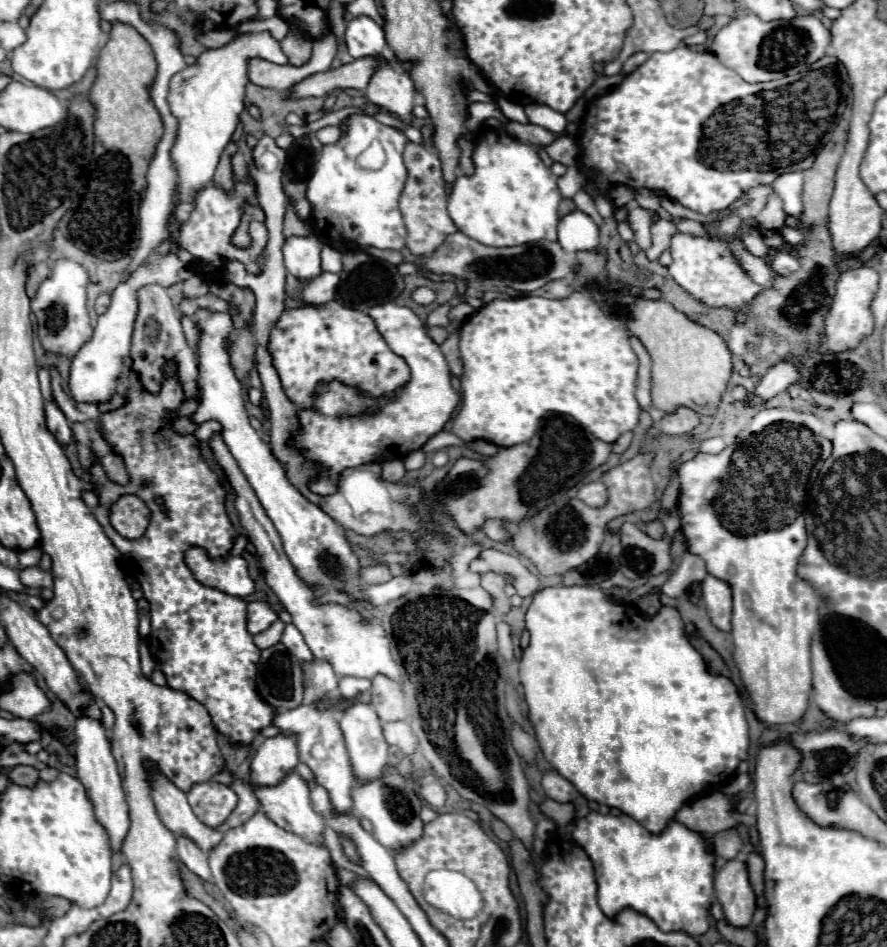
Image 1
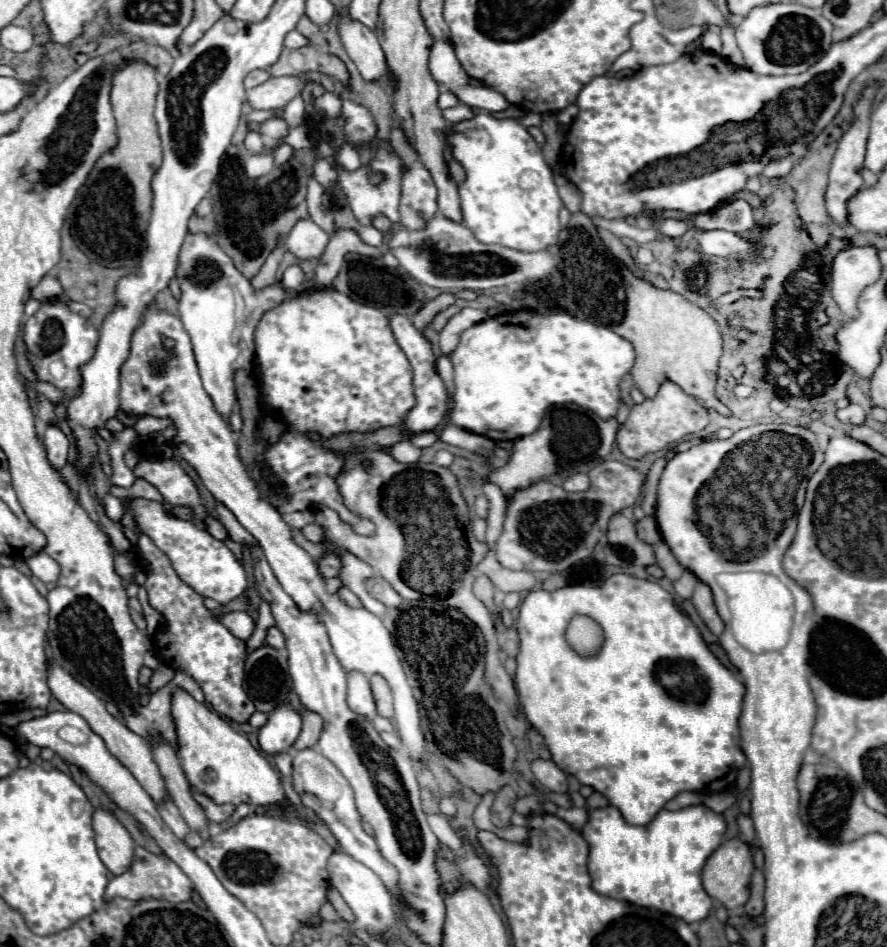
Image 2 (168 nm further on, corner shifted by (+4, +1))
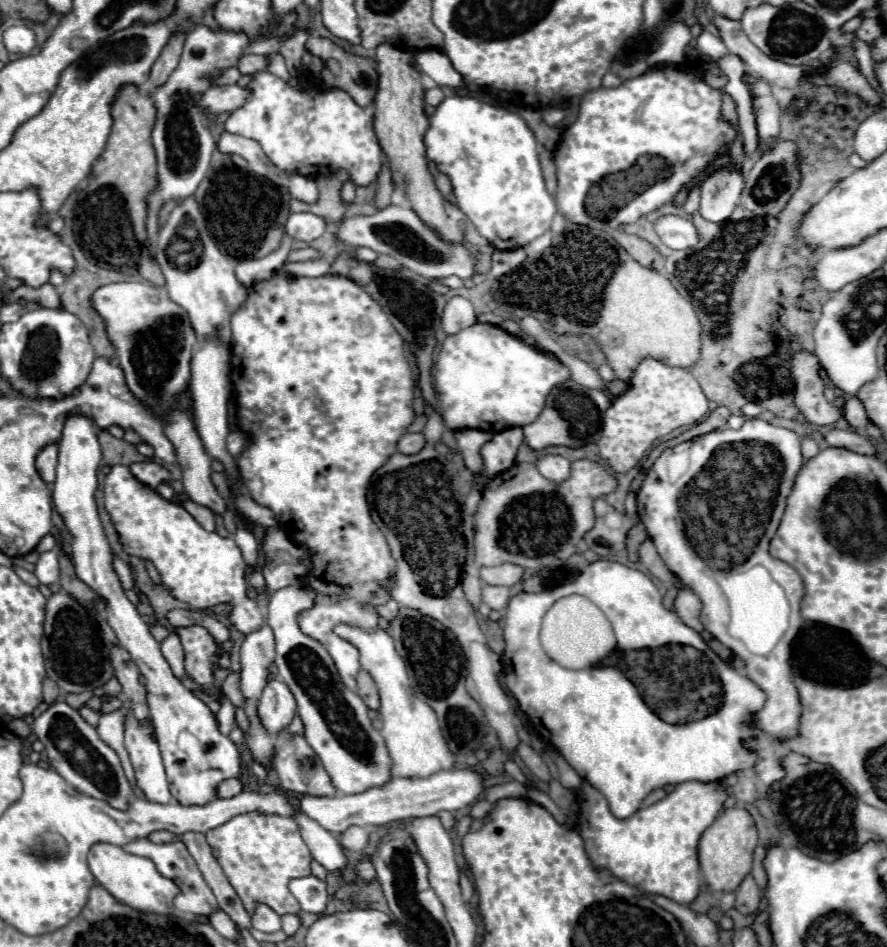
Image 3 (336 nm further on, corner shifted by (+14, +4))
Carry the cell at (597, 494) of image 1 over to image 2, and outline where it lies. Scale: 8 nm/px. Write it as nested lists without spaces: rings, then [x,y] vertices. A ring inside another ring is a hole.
[[[574,474],[564,482],[564,490],[568,492],[586,492],[590,488],[590,478],[586,474]]]

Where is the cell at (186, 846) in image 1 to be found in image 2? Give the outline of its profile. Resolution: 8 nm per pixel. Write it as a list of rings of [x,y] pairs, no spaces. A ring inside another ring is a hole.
[[[166,800],[166,804],[162,804],[160,816],[162,816],[162,820],[166,822],[166,826],[174,832],[174,836],[178,836],[178,840],[184,842],[184,840],[186,840],[186,834],[190,832],[190,828],[188,828],[188,824],[182,820],[182,816],[180,816],[178,808],[172,804],[172,800]]]

